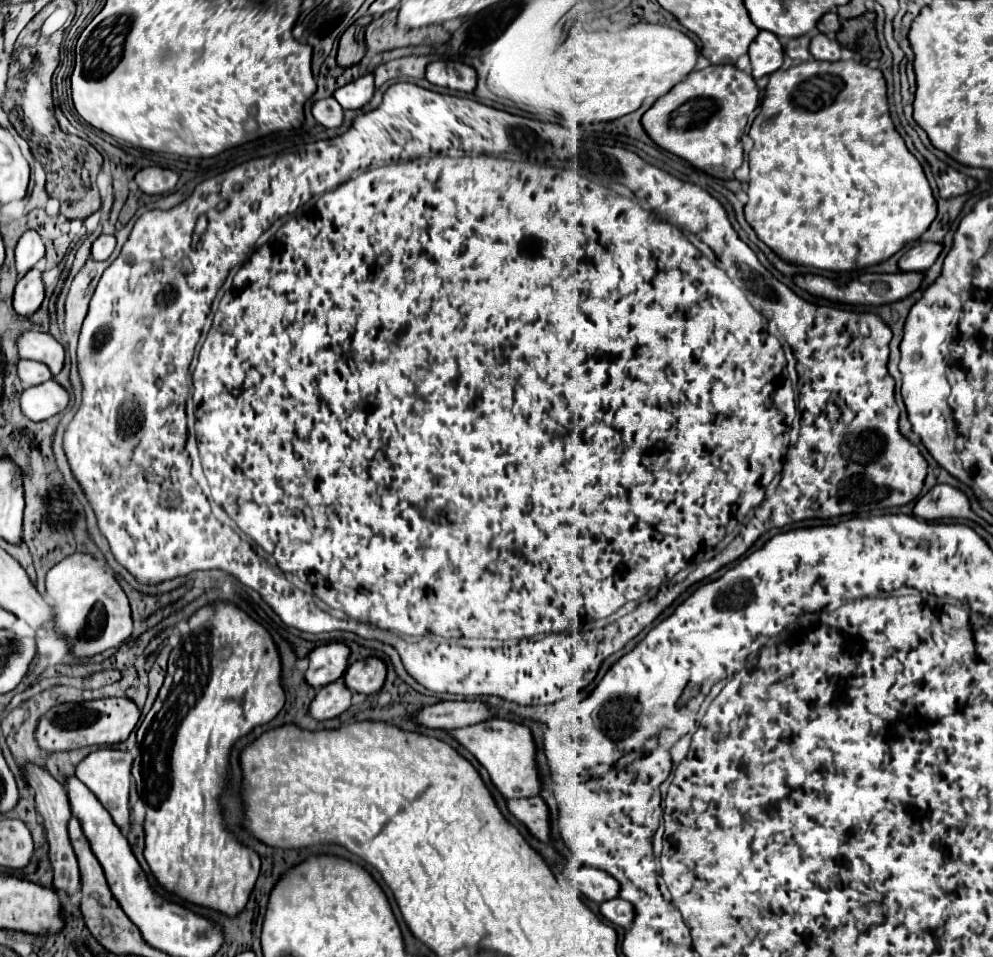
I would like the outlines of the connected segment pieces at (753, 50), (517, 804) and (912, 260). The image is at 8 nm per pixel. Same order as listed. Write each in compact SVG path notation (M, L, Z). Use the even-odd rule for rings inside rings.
M760 31L758 37L750 45L750 63L752 63L752 77L760 79L764 75L770 75L780 69L784 49L780 39L774 33Z
M542 797L510 799L508 809L530 829L534 837L538 837L544 843L550 841L550 811Z
M918 243L910 251L906 251L900 259L900 271L926 271L938 259L942 245L936 243Z

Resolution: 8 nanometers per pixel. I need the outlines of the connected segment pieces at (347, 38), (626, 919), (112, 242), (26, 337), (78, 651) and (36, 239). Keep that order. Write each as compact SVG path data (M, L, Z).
M370 15L356 19L340 37L340 45L338 45L338 65L342 67L350 67L360 63L360 59L366 53L366 43L364 43L364 31L368 27L368 23L372 21Z
M616 897L612 901L604 901L600 905L600 913L604 915L604 919L608 919L612 925L618 925L618 927L624 927L624 929L630 929L632 927L632 921L634 921L634 907L632 903Z
M100 235L94 243L92 243L92 257L98 261L104 261L110 257L110 253L116 247L116 237L114 235Z
M26 331L18 339L18 349L22 359L34 359L42 361L50 367L52 375L58 375L64 367L64 347L50 335L50 333L40 333L40 331Z
M72 553L54 565L46 575L46 595L56 609L56 621L46 629L58 629L70 637L78 661L122 645L132 633L128 597L116 577L108 573L90 553Z
M28 229L22 233L18 245L16 245L16 269L18 275L26 275L40 259L44 257L44 243L40 235L34 229Z

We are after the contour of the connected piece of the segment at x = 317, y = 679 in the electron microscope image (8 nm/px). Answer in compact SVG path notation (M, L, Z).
M326 643L316 647L310 653L310 667L306 671L306 681L312 687L324 687L336 681L348 669L348 657L350 649L344 643Z

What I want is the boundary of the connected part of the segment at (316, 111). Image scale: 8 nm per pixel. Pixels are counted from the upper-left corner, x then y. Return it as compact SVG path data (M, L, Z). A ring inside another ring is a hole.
M328 97L328 99L320 99L320 101L314 103L312 115L320 125L332 129L332 127L340 127L342 125L344 109L340 107L340 103L336 103L334 97Z

